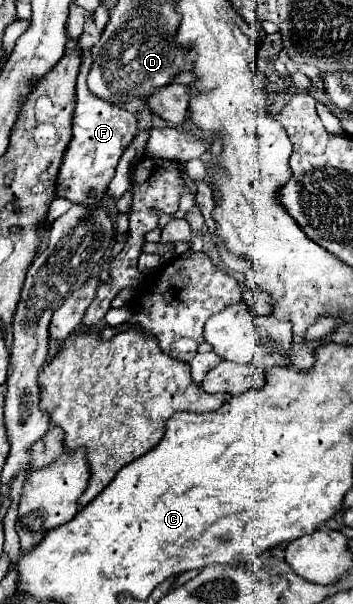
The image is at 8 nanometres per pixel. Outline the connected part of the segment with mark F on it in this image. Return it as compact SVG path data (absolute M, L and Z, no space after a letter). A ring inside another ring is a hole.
M81 48L81 70L77 76L77 106L73 112L73 140L65 152L59 176L57 176L57 196L65 196L71 202L95 202L103 196L107 184L111 182L117 162L125 148L137 134L135 114L99 100L87 88L89 74L89 48ZM89 190L95 190L95 198L89 196Z

